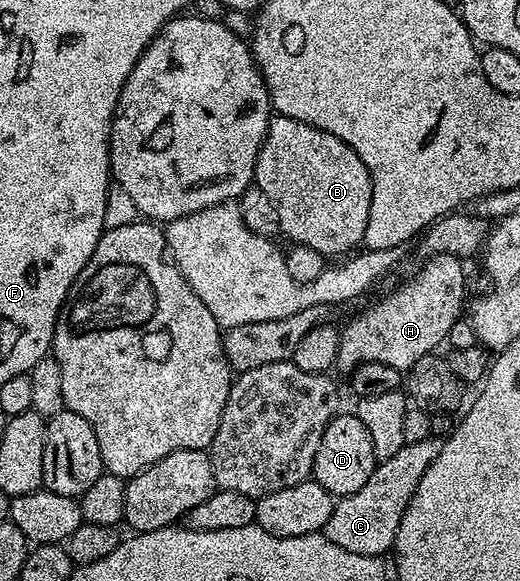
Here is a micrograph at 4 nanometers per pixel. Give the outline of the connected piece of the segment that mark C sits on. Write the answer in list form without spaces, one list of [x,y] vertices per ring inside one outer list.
[[[431,434],[424,442],[405,444],[392,458],[377,461],[372,470],[372,478],[356,490],[356,494],[335,499],[332,518],[328,518],[324,534],[328,542],[336,542],[344,552],[360,554],[367,558],[382,556],[391,551],[396,538],[396,530],[400,526],[400,518],[404,518],[404,510],[416,494],[416,486],[420,486],[420,478],[428,470],[428,466],[440,454],[443,441]]]

